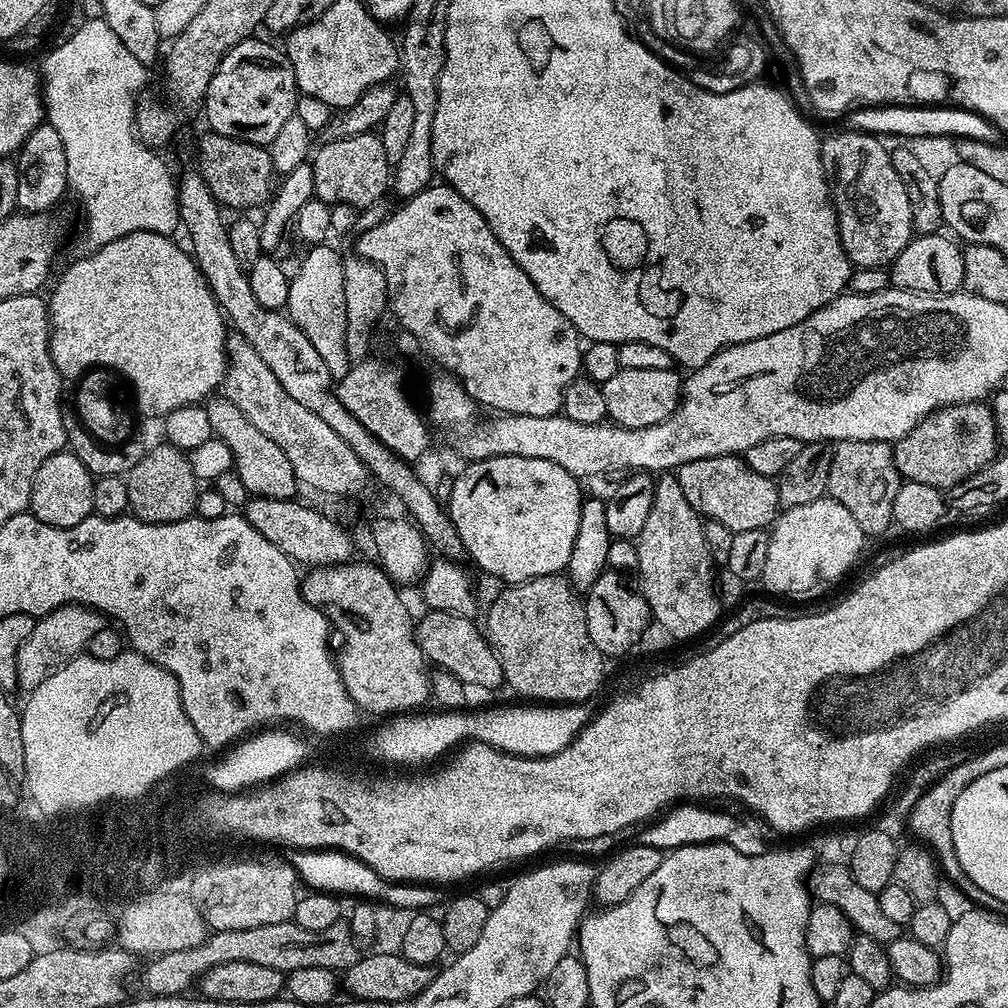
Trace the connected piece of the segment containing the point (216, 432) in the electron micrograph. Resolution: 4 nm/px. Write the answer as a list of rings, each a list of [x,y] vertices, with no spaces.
[[[213,395],[207,401],[206,409],[210,418],[213,437],[226,442],[226,446],[230,446],[234,476],[240,479],[240,484],[248,491],[249,497],[261,496],[275,500],[290,500],[297,495],[298,481],[294,474],[294,466],[290,466],[290,458],[286,458],[286,454],[282,454],[280,447],[275,442],[270,442],[270,438],[266,438],[266,434],[262,434],[262,430],[258,430],[258,426],[254,426],[254,422],[250,422],[250,418],[246,418],[246,414],[242,414],[242,410],[238,410],[238,406],[234,406],[234,402],[229,400],[227,395]]]

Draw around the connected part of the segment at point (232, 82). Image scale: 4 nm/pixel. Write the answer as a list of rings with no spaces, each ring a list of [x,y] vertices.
[[[256,39],[238,42],[238,46],[222,58],[218,70],[214,70],[214,78],[210,78],[202,113],[213,132],[242,142],[270,146],[274,138],[278,138],[278,130],[296,114],[298,89],[287,55],[274,45]]]

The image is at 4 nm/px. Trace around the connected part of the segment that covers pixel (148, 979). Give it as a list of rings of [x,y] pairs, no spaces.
[[[278,922],[270,926],[254,926],[254,930],[222,930],[212,932],[202,942],[202,946],[190,946],[190,950],[174,950],[163,952],[160,956],[153,956],[147,961],[144,973],[143,968],[139,973],[140,984],[145,988],[148,996],[179,996],[189,991],[188,987],[195,985],[206,970],[214,966],[222,966],[222,962],[255,962],[258,966],[270,966],[274,970],[285,974],[294,970],[302,970],[302,966],[322,966],[333,970],[349,968],[354,962],[358,962],[362,955],[361,945],[355,936],[352,935],[351,927],[341,922],[330,926],[330,930],[321,932],[304,932],[302,926],[295,922]]]

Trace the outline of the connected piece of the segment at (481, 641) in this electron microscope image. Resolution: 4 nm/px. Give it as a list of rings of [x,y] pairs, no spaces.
[[[425,611],[425,616],[415,621],[416,641],[425,661],[439,671],[454,674],[465,686],[496,688],[504,684],[504,671],[488,645],[488,637],[478,627],[475,619],[468,619],[456,613]]]

